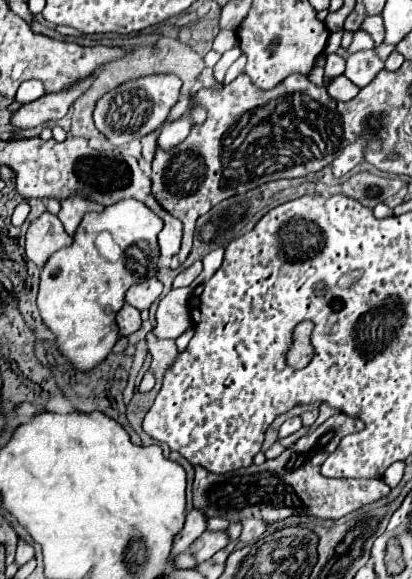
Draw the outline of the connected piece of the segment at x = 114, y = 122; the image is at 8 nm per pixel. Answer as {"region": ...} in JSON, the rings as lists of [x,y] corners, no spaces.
{"region":[[[170,73],[146,75],[118,85],[116,89],[98,99],[94,109],[96,129],[106,135],[112,145],[124,145],[132,139],[142,139],[146,133],[164,125],[168,111],[180,99],[180,87],[182,81]]]}

